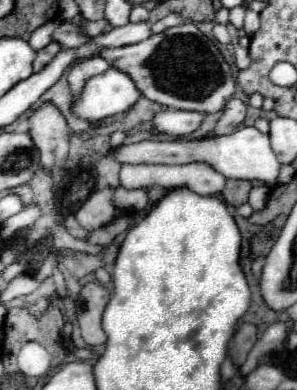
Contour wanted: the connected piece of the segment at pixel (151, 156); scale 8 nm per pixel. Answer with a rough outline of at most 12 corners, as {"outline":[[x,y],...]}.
{"outline":[[253,126],[199,140],[125,144],[123,164],[205,162],[225,178],[275,182]]}

